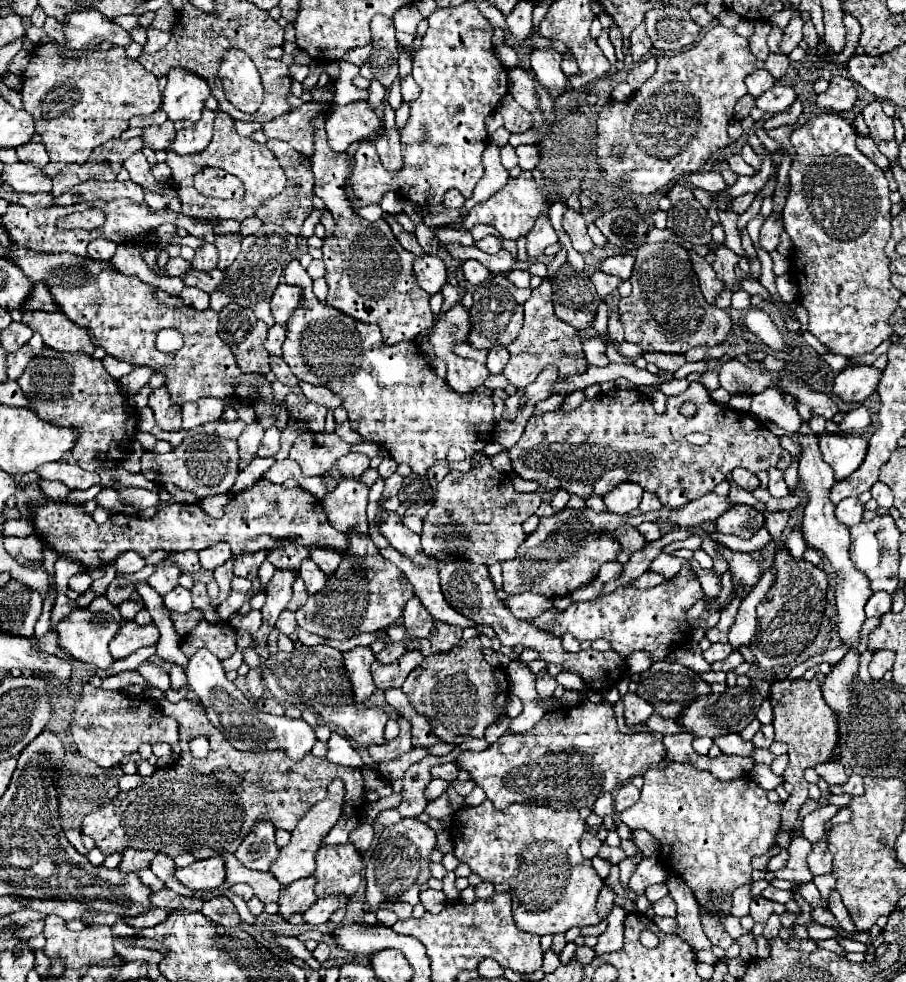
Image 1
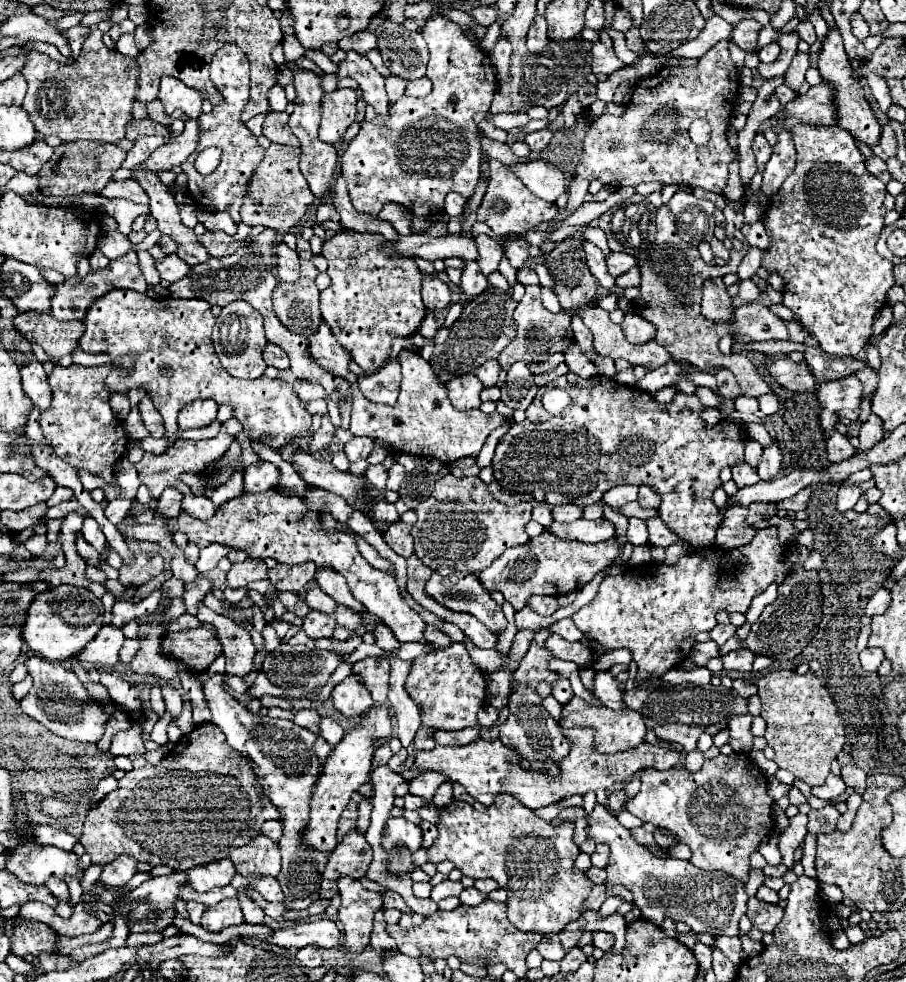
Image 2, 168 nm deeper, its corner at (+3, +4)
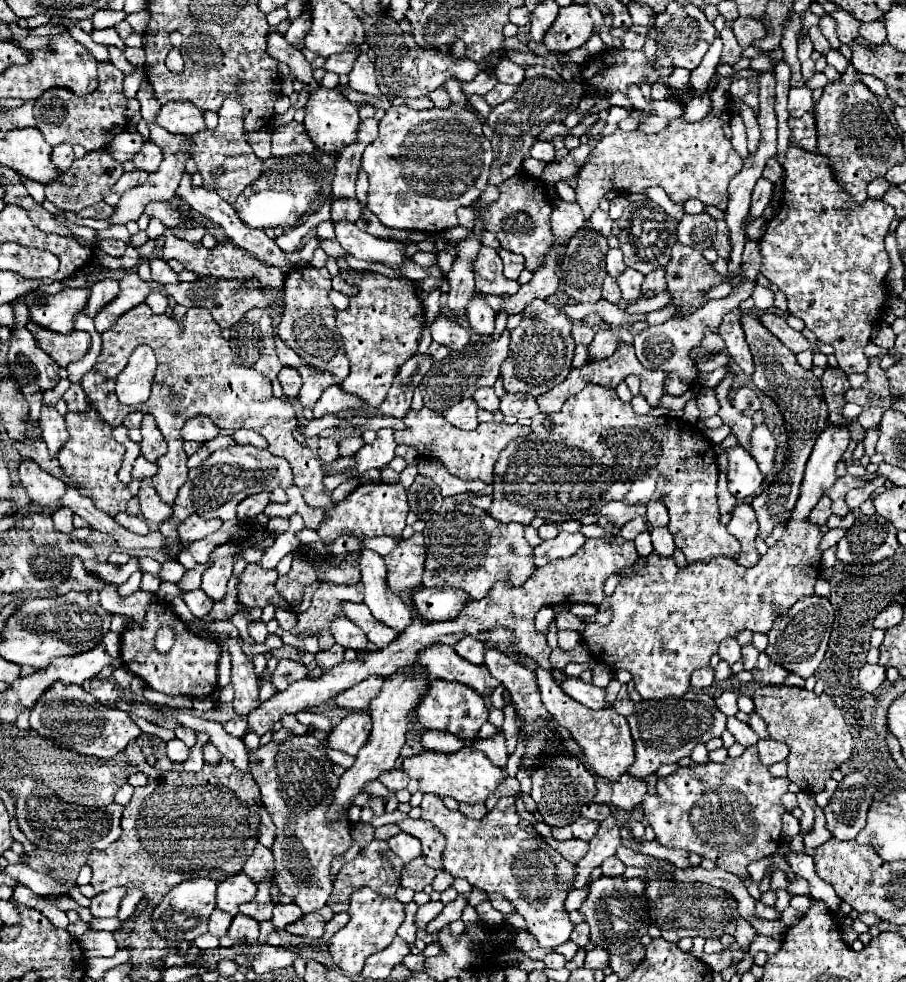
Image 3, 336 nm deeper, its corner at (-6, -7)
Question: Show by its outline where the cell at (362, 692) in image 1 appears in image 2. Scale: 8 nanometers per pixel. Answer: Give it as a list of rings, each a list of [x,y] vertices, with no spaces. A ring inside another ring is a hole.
[[[348,675],[340,685],[334,687],[332,701],[334,701],[334,707],[344,717],[358,717],[374,705],[374,701],[370,699],[370,693],[358,681],[356,675]]]

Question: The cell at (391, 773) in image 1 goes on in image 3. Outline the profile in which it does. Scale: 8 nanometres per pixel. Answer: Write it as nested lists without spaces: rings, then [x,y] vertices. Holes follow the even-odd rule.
[[[425,730],[421,736],[421,746],[423,750],[435,750],[435,752],[443,752],[443,754],[453,754],[457,750],[461,750],[465,746],[463,740],[455,738],[453,734],[447,732],[439,732],[439,730]]]

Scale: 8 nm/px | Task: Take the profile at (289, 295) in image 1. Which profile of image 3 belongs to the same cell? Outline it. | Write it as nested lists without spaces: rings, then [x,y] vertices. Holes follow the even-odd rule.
[[[327,268],[291,270],[291,274],[285,276],[285,284],[283,284],[285,306],[283,306],[283,318],[279,322],[279,336],[309,366],[333,372],[337,376],[337,384],[339,384],[349,374],[349,360],[345,356],[343,342],[339,342],[339,334],[335,334],[335,318],[333,318],[335,308],[327,298],[329,290],[331,290],[331,276],[329,276]]]

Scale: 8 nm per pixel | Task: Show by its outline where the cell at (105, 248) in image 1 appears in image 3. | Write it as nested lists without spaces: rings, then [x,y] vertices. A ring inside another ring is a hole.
[[[105,278],[105,280],[95,282],[95,284],[91,286],[91,296],[89,296],[85,314],[95,316],[95,310],[99,310],[99,306],[105,306],[107,302],[111,302],[111,298],[115,298],[117,290],[119,290],[119,282],[117,282],[117,280]]]

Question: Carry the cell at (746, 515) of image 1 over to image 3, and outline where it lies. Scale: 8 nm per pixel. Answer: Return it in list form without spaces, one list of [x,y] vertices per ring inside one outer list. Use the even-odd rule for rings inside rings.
[[[739,504],[731,512],[731,522],[727,524],[727,530],[741,544],[741,552],[739,552],[737,562],[743,564],[743,566],[753,566],[761,556],[759,556],[759,552],[755,548],[757,518],[755,518],[755,512],[753,512],[751,504]]]

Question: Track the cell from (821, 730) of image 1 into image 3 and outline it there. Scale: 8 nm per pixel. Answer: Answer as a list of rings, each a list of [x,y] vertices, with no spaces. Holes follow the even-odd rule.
[[[761,686],[755,696],[755,712],[767,722],[771,740],[789,746],[787,778],[807,794],[825,790],[831,772],[851,758],[853,736],[849,726],[827,694],[815,694],[797,686]]]

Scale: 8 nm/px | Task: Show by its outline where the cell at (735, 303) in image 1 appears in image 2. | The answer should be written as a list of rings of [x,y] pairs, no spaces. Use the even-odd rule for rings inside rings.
[[[752,279],[740,281],[740,293],[738,293],[740,301],[744,301],[744,303],[752,303],[752,301],[760,299],[760,293],[762,293],[762,291],[758,289],[758,285],[756,285]]]

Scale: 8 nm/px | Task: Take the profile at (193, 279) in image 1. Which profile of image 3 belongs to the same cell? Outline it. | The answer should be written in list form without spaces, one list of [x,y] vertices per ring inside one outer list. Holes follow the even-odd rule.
[[[153,258],[151,260],[151,278],[155,280],[155,282],[159,282],[159,284],[177,284],[179,282],[179,278],[177,278],[177,274],[169,268],[169,264],[165,262],[165,260],[161,260],[161,258]]]

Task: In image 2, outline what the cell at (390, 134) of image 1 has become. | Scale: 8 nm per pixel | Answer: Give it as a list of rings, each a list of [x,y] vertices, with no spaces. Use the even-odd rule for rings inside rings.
[[[354,51],[346,53],[346,59],[338,65],[338,79],[352,77],[358,81],[360,91],[364,93],[364,101],[376,109],[378,115],[388,117],[388,95],[384,89],[384,77],[374,69],[374,65]]]

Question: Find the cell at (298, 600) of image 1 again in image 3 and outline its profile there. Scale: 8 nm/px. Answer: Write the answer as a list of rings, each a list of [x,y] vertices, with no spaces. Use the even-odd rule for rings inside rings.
[[[277,608],[275,618],[277,618],[277,622],[281,624],[281,628],[283,628],[283,630],[293,630],[293,626],[297,626],[297,614],[295,614],[295,612],[291,612],[291,610]]]

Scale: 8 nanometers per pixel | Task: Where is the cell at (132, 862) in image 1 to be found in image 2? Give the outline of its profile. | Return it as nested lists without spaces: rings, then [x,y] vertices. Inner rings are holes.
[[[122,855],[122,857],[114,859],[114,863],[110,863],[102,869],[100,883],[108,889],[118,889],[118,887],[124,887],[132,879],[134,873],[136,873],[136,861]]]

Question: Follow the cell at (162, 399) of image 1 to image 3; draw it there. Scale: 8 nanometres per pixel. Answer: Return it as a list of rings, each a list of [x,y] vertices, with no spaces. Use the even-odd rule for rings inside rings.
[[[145,414],[145,416],[143,416],[143,422],[141,422],[141,434],[143,434],[141,454],[145,454],[147,460],[155,462],[159,456],[165,454],[167,446],[165,446],[163,434],[159,432],[159,428],[157,428],[155,420],[151,418],[151,414]]]

